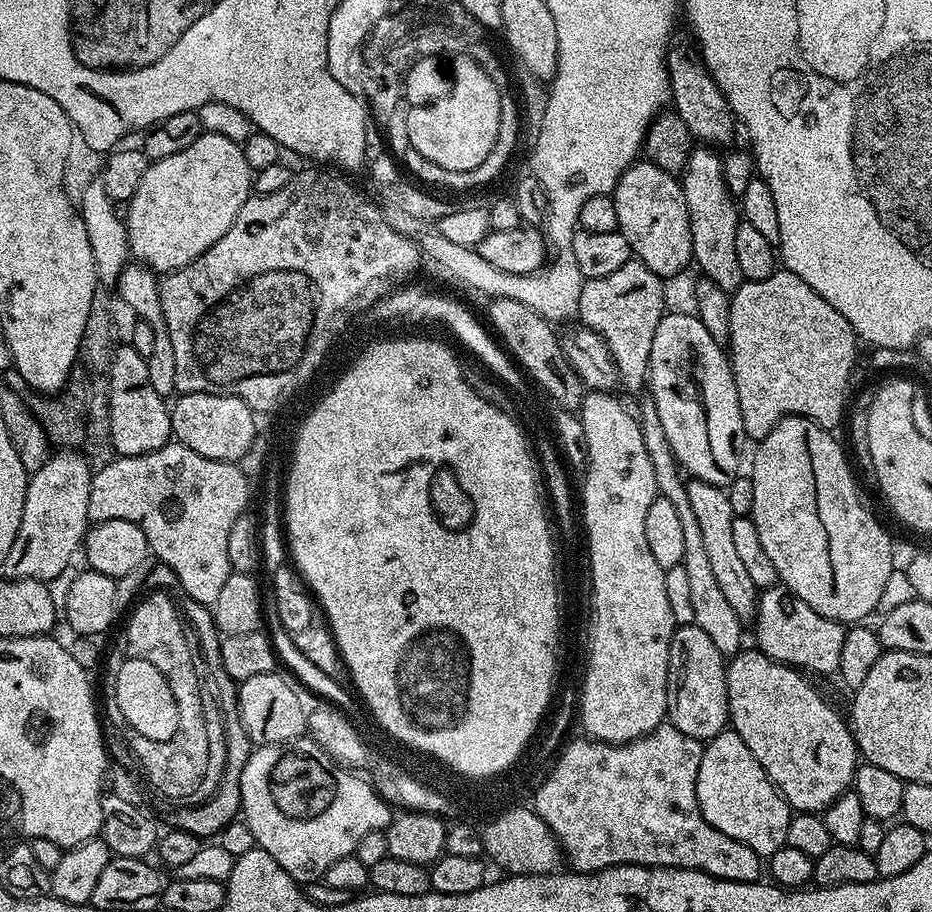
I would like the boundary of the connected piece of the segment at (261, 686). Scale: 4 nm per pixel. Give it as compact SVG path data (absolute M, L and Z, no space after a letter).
M283 670L246 678L238 688L238 707L242 726L246 726L246 734L253 745L281 744L305 735L308 732L309 696L309 691L297 677L287 676Z

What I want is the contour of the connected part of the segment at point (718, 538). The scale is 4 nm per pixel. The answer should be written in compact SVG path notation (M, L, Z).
M694 479L687 481L687 488L690 506L696 515L698 527L706 545L706 555L708 555L710 566L714 570L718 586L724 591L734 614L738 614L738 618L742 621L751 621L756 615L758 589L749 577L742 558L738 554L738 549L734 546L734 518L736 515L730 510L728 493L725 489L714 486L710 482Z

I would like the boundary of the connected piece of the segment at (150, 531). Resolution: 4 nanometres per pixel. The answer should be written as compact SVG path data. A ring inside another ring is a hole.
M169 442L150 453L143 453L140 456L119 456L117 455L109 464L98 467L92 473L92 485L90 486L90 506L88 507L89 521L101 524L107 520L129 520L134 522L146 534L150 552L157 557L159 563L170 566L174 574L178 574L178 582L182 582L184 587L183 595L194 598L198 602L211 605L214 598L218 598L218 593L222 590L222 585L226 583L226 578L232 575L230 558L226 554L226 542L230 542L230 526L240 516L245 515L248 504L248 480L244 477L244 472L240 469L239 463L231 460L211 460L194 450L187 448L185 444L179 442Z

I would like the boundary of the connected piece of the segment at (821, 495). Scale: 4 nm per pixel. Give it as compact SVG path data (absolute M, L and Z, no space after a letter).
M783 416L774 426L774 430L770 430L770 434L766 434L766 438L755 445L756 457L753 458L752 469L750 469L754 482L754 506L750 515L754 526L758 526L758 538L766 550L766 555L770 558L770 562L774 562L774 570L778 570L779 583L798 598L802 598L802 602L806 602L806 606L810 606L818 614L837 620L839 624L852 626L857 622L867 621L864 619L880 607L886 578L890 578L890 574L894 571L892 540L884 533L883 526L864 509L864 504L860 501L859 494L856 493L856 480L852 477L851 470L848 469L848 460L844 457L839 442L832 436L835 435L829 429L818 426L814 421L807 420L805 416Z

